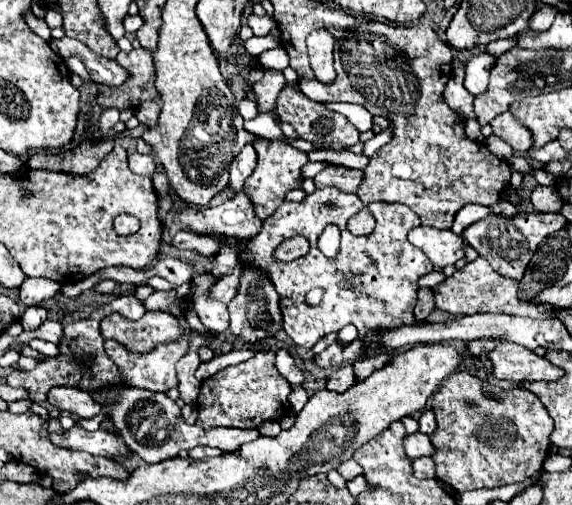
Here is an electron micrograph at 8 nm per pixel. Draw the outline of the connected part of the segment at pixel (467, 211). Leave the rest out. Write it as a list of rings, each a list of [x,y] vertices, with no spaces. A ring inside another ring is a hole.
[[[467,204],[465,208],[461,208],[461,212],[457,212],[451,230],[453,230],[455,234],[461,234],[469,224],[473,224],[473,222],[477,222],[477,220],[483,220],[483,218],[489,216],[489,214],[491,214],[491,208],[489,208],[489,206]]]

